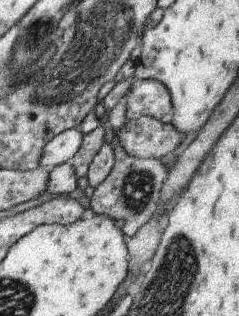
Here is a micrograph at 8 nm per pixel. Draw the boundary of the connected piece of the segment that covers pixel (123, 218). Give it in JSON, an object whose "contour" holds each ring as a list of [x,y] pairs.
{"contour":[[[127,99],[111,109],[109,118],[114,129],[111,140],[117,155],[117,165],[112,173],[94,191],[90,198],[90,208],[94,213],[111,215],[121,225],[127,239],[132,239],[157,210],[162,184],[169,174],[167,165],[160,160],[134,159],[122,145],[118,134],[127,126]]]}

